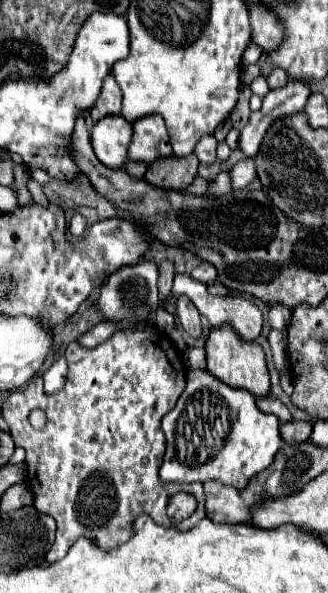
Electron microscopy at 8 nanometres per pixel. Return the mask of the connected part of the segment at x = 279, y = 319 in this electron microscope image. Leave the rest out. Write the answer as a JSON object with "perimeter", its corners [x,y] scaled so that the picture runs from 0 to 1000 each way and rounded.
{"perimeter":[[[826,514],[820,518],[820,545],[838,555],[869,558],[881,541],[887,541],[887,521],[881,518],[863,518],[863,514]]]}

